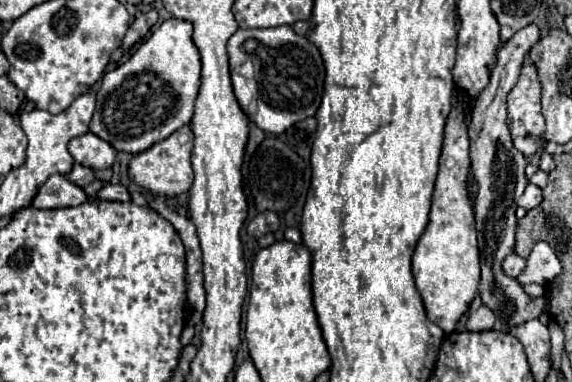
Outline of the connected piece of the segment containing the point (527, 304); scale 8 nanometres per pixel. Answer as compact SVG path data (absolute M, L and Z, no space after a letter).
M535 24L525 26L497 52L497 62L491 70L489 84L485 90L477 96L473 106L473 120L469 124L469 140L471 140L471 174L475 174L475 180L479 182L479 194L475 196L475 220L477 220L477 238L479 238L479 250L481 250L481 284L479 294L485 306L491 306L495 312L495 326L493 330L499 332L511 332L515 326L525 324L533 318L537 318L547 308L547 298L531 298L523 292L523 288L515 282L515 278L509 278L503 274L501 262L507 254L513 252L515 246L515 210L517 202L527 186L525 180L525 166L527 158L519 154L519 150L513 148L509 130L507 130L507 110L505 100L511 86L515 86L519 78L519 70L525 62L525 56L529 54L531 46L539 40L539 28Z

